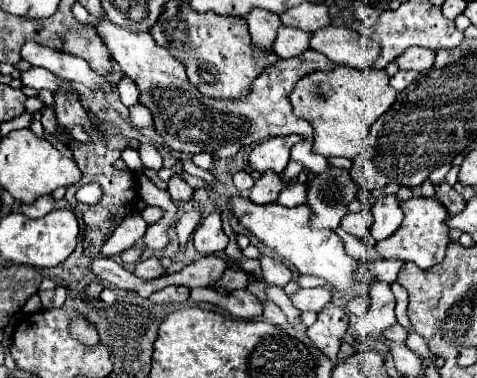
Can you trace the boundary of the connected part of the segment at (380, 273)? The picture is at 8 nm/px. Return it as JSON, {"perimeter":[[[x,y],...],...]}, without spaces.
{"perimeter":[[[374,259],[374,261],[362,261],[358,263],[358,273],[372,273],[378,279],[384,279],[386,283],[392,283],[404,263],[398,259]]]}

